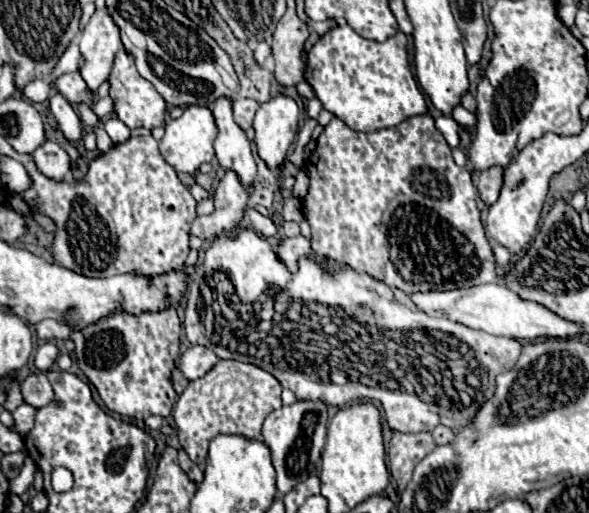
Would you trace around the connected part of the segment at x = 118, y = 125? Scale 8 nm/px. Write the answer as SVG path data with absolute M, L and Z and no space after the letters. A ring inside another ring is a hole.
M108 118L108 120L104 122L104 130L108 132L108 136L112 138L114 144L126 142L126 140L130 138L130 130L128 130L128 126L126 126L122 120L118 120L118 118Z

